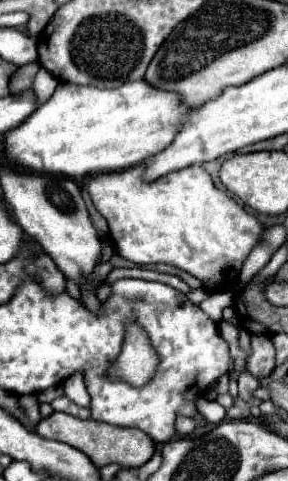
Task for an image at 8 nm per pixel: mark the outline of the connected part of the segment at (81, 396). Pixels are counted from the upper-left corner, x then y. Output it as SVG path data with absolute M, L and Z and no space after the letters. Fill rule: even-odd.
M74 374L72 378L68 378L68 380L64 382L64 396L68 396L68 398L70 398L72 402L76 402L78 406L84 406L84 408L90 406L90 396L88 396L88 392L86 392L82 374Z

